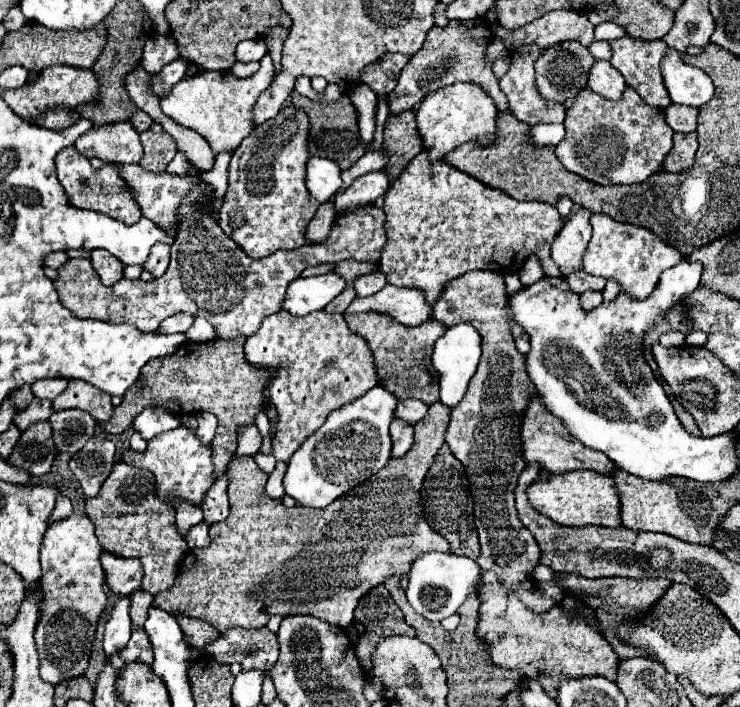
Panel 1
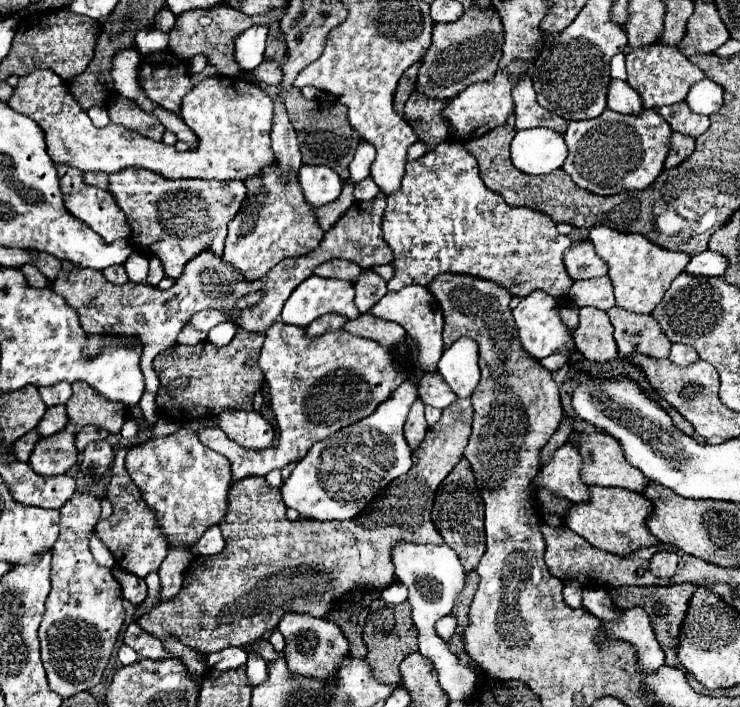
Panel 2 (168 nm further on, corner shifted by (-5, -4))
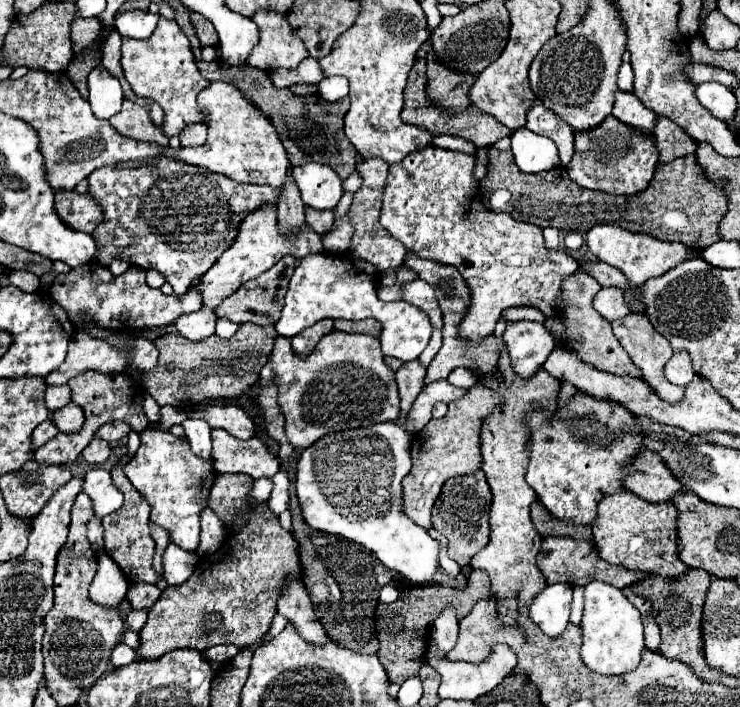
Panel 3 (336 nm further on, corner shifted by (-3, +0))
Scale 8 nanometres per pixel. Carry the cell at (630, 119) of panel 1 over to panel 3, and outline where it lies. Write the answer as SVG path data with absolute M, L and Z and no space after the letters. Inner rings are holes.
M608 116L596 128L574 132L574 156L568 164L568 176L582 188L602 190L608 194L636 194L642 192L654 178L658 164L658 148L654 138L614 116Z

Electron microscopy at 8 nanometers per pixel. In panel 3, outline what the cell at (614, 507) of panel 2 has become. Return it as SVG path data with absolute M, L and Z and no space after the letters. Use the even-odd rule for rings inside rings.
M628 490L608 494L598 502L598 516L590 524L596 550L610 564L676 578L688 570L676 556L676 516L678 510L670 502L652 504Z

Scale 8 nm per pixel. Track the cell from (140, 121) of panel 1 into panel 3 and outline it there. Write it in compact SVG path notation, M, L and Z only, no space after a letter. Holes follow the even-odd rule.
M128 98L122 102L122 110L110 118L110 124L124 136L134 140L146 140L156 142L162 146L168 146L168 138L162 132L162 128L154 126L148 114L146 106L140 106Z

